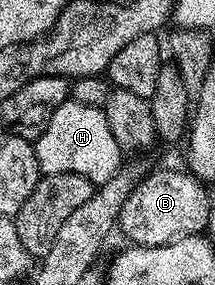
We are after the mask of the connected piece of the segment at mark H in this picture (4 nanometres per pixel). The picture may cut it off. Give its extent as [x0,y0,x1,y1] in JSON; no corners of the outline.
[35,100,123,188]

